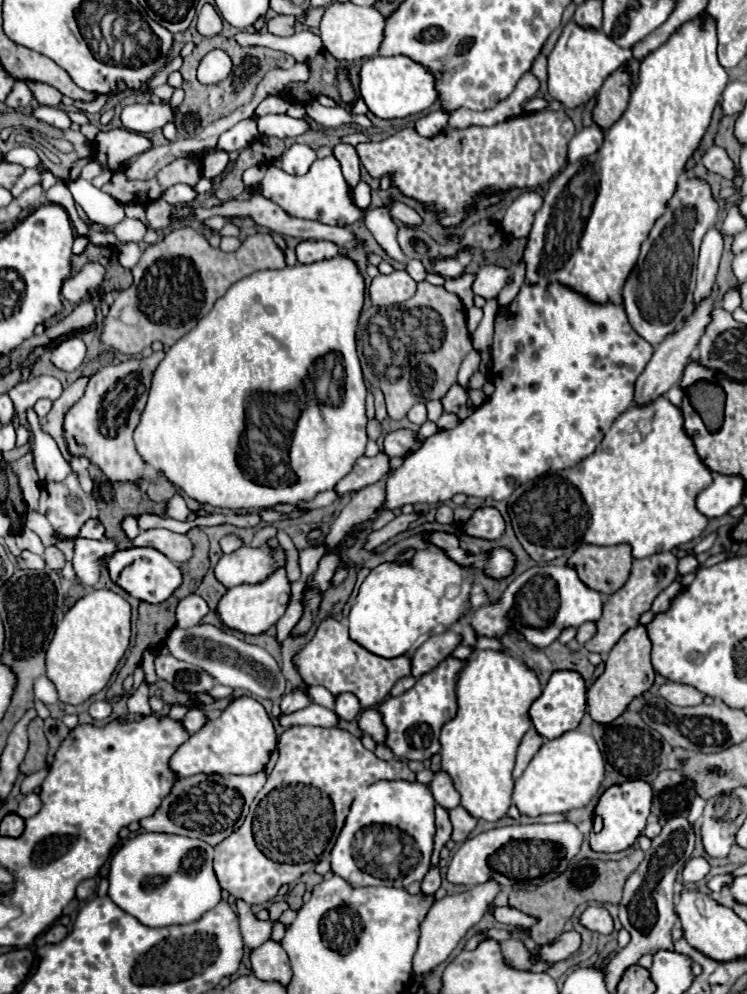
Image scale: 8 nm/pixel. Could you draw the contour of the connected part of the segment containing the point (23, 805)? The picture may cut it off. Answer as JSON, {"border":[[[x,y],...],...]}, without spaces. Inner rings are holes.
{"border":[[[28,793],[28,795],[24,795],[24,799],[20,801],[20,807],[18,807],[18,815],[22,817],[22,819],[28,819],[28,817],[32,817],[32,815],[36,815],[38,811],[40,811],[40,807],[42,807],[42,801],[40,801],[40,797],[38,797],[38,793]]]}

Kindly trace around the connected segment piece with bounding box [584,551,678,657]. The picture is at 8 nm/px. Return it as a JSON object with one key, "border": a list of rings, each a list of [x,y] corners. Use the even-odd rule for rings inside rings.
{"border":[[[664,551],[664,553],[656,553],[650,555],[646,559],[634,559],[632,561],[632,571],[630,571],[630,579],[624,583],[622,589],[618,589],[616,593],[612,593],[608,597],[608,601],[604,603],[604,611],[602,617],[598,619],[598,633],[584,645],[588,651],[600,653],[602,657],[606,657],[610,653],[610,649],[618,643],[618,639],[632,627],[638,625],[638,617],[650,609],[654,597],[666,589],[678,575],[676,571],[678,567],[678,559],[674,553]]]}

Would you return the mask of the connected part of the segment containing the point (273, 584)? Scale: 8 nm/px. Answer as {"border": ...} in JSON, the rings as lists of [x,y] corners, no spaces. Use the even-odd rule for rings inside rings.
{"border":[[[280,567],[272,575],[268,575],[268,579],[262,581],[262,583],[238,585],[238,587],[228,589],[226,595],[220,599],[216,611],[220,613],[222,621],[230,629],[238,629],[242,633],[258,635],[258,633],[268,631],[272,625],[276,625],[276,621],[284,615],[288,601],[290,601],[290,581],[286,577],[286,569]]]}

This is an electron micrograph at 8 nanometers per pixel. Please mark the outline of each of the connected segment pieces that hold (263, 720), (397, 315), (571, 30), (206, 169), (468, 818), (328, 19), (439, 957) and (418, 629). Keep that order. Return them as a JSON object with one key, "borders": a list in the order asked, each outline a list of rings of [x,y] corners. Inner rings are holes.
{"borders":[[[[250,697],[232,699],[228,709],[218,719],[208,721],[200,731],[196,731],[180,749],[172,755],[170,767],[178,777],[188,777],[196,773],[218,773],[218,775],[254,775],[260,773],[270,761],[276,749],[276,729],[266,713],[266,709]]],[[[428,281],[418,283],[418,291],[410,301],[390,307],[390,327],[388,317],[386,323],[380,321],[380,315],[376,315],[376,319],[362,319],[358,337],[368,363],[362,365],[364,379],[384,393],[388,415],[396,421],[404,419],[416,401],[428,403],[432,399],[442,399],[456,383],[464,355],[472,351],[462,301],[444,287]]],[[[574,21],[568,23],[548,57],[548,91],[550,95],[560,101],[566,109],[576,109],[590,101],[602,87],[604,79],[616,71],[620,65],[628,61],[630,49],[618,47],[612,39],[608,39],[602,31],[582,29]]],[[[216,151],[216,153],[212,153],[212,155],[208,155],[208,157],[202,159],[202,177],[214,179],[220,173],[224,173],[226,165],[228,165],[228,153]]],[[[454,807],[450,809],[450,821],[452,821],[452,841],[454,843],[464,843],[466,837],[470,835],[470,831],[476,827],[476,819],[464,809],[464,807]]],[[[336,1],[324,11],[324,17],[320,23],[320,37],[324,41],[324,49],[340,61],[368,59],[378,55],[380,43],[384,39],[384,25],[386,25],[386,17],[374,7],[358,7],[350,1],[348,3]]],[[[488,881],[484,885],[476,885],[476,887],[468,889],[466,893],[446,895],[444,899],[436,901],[430,907],[428,915],[422,921],[422,937],[418,941],[418,949],[416,949],[414,963],[412,963],[414,975],[428,973],[430,969],[440,965],[452,953],[452,949],[460,943],[460,939],[468,933],[468,929],[474,927],[484,917],[484,913],[488,911],[490,903],[494,901],[498,889],[500,889],[500,885],[496,881]]],[[[438,547],[420,549],[414,557],[400,565],[400,563],[380,563],[370,571],[370,575],[362,581],[356,601],[348,615],[348,629],[354,643],[360,643],[366,651],[380,655],[384,659],[394,659],[396,655],[410,655],[416,649],[416,641],[422,635],[432,633],[436,627],[452,627],[458,623],[460,617],[468,615],[470,611],[470,591],[474,587],[476,575],[472,567],[460,567],[456,561],[448,559],[444,551]]]]}

